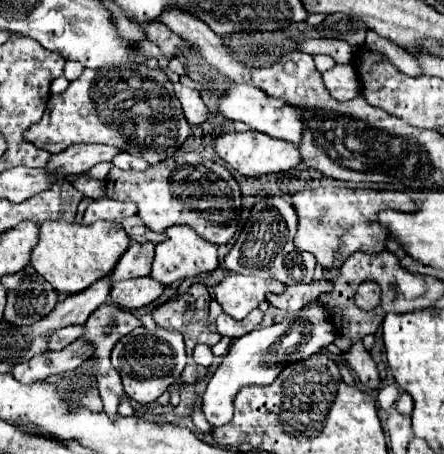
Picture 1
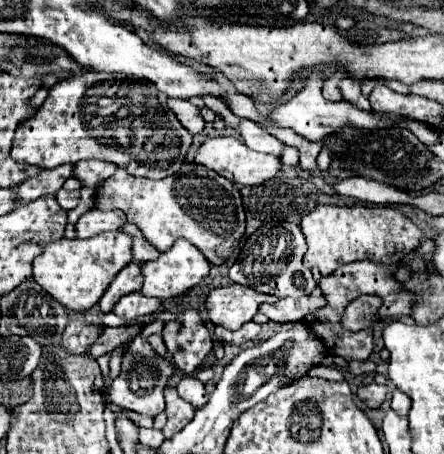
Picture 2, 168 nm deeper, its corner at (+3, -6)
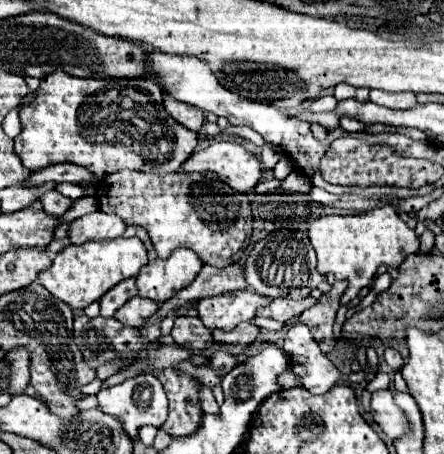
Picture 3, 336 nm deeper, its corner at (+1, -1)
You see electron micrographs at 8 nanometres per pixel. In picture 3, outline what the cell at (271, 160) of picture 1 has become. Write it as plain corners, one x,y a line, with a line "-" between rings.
214,141
184,161
182,171
216,173
224,183
240,193
250,193
262,179
260,159
238,141

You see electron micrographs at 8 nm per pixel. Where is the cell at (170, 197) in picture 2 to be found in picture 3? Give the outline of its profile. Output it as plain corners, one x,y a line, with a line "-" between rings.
122,169
122,171
110,173
102,181
98,181
96,199
104,213
118,215
126,225
132,225
132,223
142,225
148,231
158,257
166,259
176,247
184,245
184,247
194,249
198,253
198,257
202,259
202,263
214,265
214,267
228,267
234,263
234,259
230,259
230,257
234,253
238,253
244,247
246,237
250,237
254,217
252,217
248,197
244,193
238,193
238,191
224,193
224,191
226,191
226,185
220,179
214,179
204,173
178,171
178,173
158,177
158,175
150,175
150,173

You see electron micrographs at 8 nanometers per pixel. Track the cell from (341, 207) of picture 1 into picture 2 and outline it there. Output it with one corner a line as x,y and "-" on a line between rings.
316,206
302,218
300,228
308,242
304,266
310,270
316,266
322,276
332,274
342,264
358,260
398,264
422,242
422,230
392,206

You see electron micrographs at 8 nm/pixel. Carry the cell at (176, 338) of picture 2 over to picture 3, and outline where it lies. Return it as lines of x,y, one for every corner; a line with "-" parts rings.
178,317
170,335
176,345
190,353
202,353
214,343
212,331
204,327
200,317

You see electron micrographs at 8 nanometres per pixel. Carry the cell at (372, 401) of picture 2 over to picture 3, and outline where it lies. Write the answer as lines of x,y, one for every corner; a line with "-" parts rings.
380,389
372,393
372,401
370,401
370,411
374,421
382,427
382,431
390,437
402,437
406,431
406,417
402,413
402,409
396,407
396,403
392,401
392,391
390,389

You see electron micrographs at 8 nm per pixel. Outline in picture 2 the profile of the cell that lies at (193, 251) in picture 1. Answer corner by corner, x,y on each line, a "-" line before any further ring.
178,238
168,252
160,254
158,260
142,264
142,276
144,276
142,294
144,296
154,296
154,298
160,298
160,300
180,296
182,292
200,284
208,276
208,272
210,272
210,264
204,258
204,254
194,244
190,244
188,240

